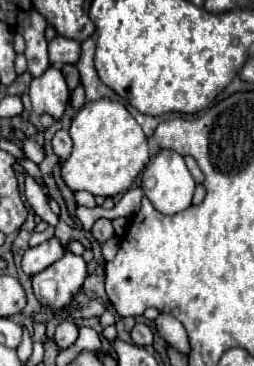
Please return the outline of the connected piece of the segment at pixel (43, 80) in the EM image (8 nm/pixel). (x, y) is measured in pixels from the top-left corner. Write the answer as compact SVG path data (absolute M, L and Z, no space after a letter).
M51 65L41 77L35 77L29 87L29 97L37 115L49 113L59 119L69 103L69 89L61 69Z

